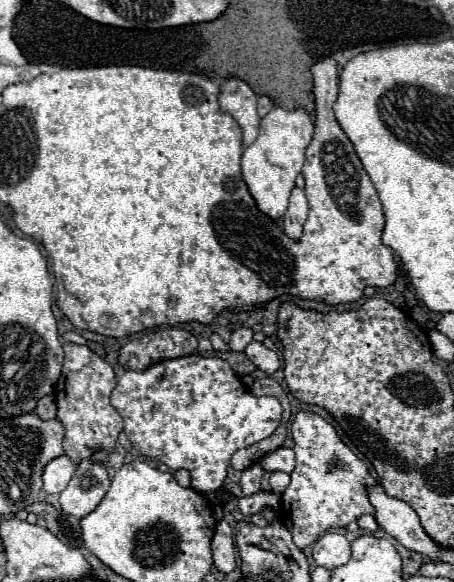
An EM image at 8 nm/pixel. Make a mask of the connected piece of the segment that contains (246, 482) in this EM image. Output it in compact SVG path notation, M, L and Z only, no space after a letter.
M255 463L251 465L249 469L243 471L243 477L239 481L241 489L245 495L253 495L253 493L259 493L261 491L261 477L263 477L263 469Z

